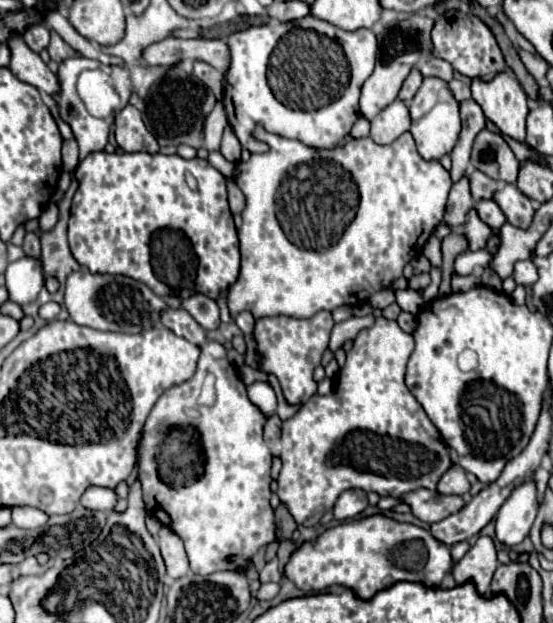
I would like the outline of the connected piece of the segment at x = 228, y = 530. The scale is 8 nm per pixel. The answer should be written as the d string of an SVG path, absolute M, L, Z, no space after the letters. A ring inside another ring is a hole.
M164 309L160 321L178 337L198 345L200 359L194 377L166 389L142 427L142 441L138 445L138 481L142 483L142 497L150 515L162 525L168 525L184 541L194 573L210 575L224 569L242 571L256 551L276 537L274 511L270 507L272 453L262 439L266 419L258 407L250 403L246 385L242 383L236 365L228 361L224 345L206 339L206 331L184 309ZM208 373L214 373L216 377L216 403L200 405L198 397ZM186 423L196 425L200 433L202 449L206 453L206 473L192 485L168 487L160 481L156 471L156 449L172 425Z

